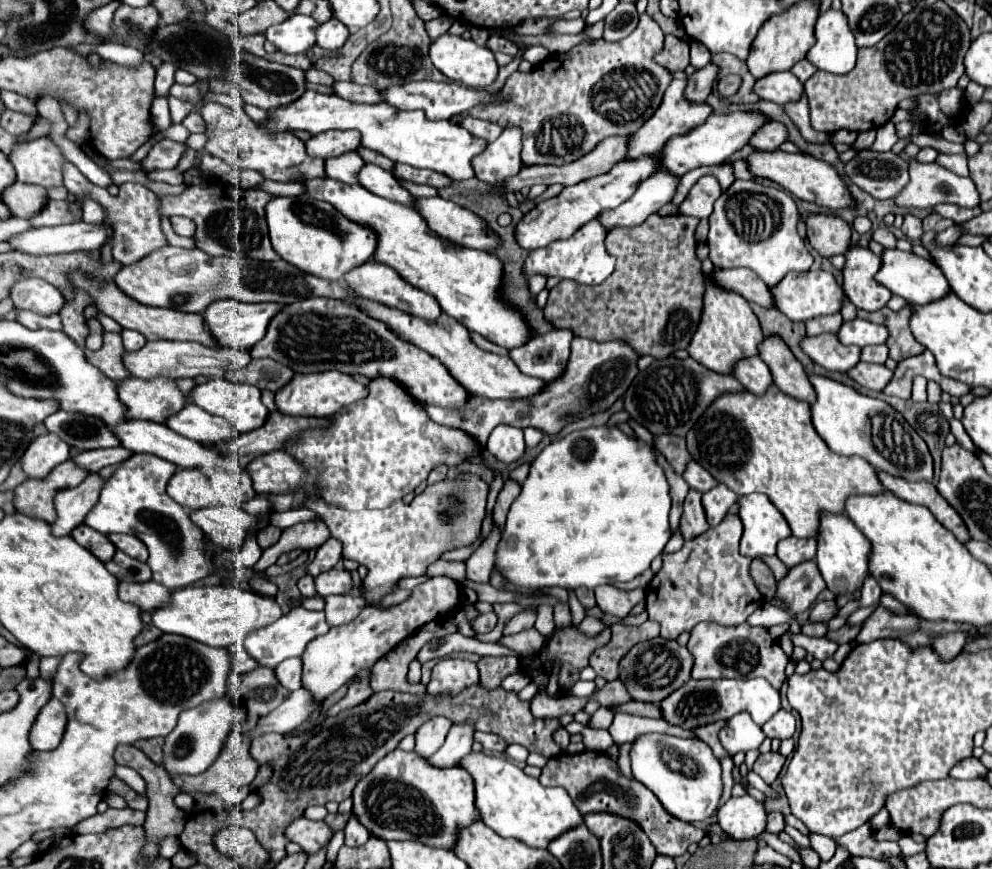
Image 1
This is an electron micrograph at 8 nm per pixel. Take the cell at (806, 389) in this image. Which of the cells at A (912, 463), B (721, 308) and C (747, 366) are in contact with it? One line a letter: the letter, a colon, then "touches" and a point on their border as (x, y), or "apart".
A: touches (813, 389)
B: touches (758, 346)
C: touches (768, 367)

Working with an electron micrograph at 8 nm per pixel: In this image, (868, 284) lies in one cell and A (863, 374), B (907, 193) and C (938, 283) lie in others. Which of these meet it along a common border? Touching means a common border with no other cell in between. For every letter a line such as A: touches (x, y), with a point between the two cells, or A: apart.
A: apart
B: apart
C: touches (880, 282)

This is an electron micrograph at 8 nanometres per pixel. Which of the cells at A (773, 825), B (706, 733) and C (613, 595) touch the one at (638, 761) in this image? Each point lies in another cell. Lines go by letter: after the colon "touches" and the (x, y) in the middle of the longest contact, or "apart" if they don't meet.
A: apart
B: touches (709, 746)
C: apart

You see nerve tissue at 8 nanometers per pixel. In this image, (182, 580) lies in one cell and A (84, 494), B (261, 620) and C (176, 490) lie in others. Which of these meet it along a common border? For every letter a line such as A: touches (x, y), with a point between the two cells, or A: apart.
A: touches (96, 502)
B: touches (182, 587)
C: touches (171, 497)

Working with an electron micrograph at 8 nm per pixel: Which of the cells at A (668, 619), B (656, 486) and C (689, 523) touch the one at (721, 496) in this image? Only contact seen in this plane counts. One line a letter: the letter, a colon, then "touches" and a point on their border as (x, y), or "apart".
A: touches (719, 523)
B: apart
C: touches (704, 510)

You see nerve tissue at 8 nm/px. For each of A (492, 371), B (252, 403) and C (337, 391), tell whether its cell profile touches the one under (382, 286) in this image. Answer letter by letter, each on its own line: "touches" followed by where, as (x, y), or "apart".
A: touches (403, 311)
B: apart
C: apart

